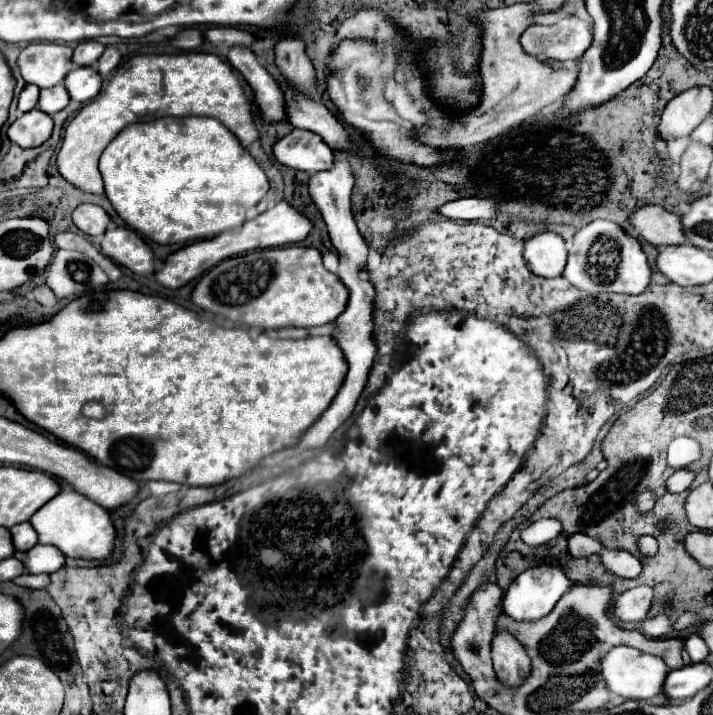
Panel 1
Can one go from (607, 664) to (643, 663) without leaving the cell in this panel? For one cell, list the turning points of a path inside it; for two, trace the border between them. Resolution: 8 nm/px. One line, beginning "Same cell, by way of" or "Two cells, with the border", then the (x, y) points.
Same cell, by way of (625, 668)

